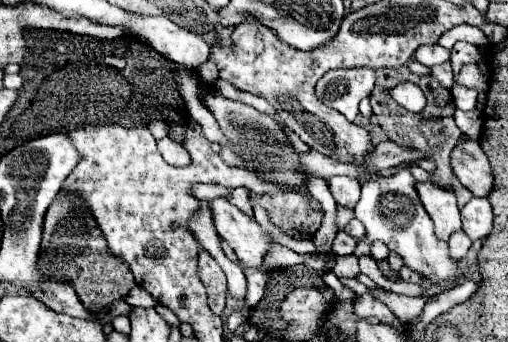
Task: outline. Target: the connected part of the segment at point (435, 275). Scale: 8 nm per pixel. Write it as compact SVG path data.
M402 170L388 178L370 178L362 184L362 198L356 204L356 218L364 224L368 242L382 240L390 252L398 254L404 264L426 278L430 284L452 288L460 274L458 262L454 262L448 254L448 242L442 242L434 234L434 224L426 214L418 192L414 188L414 178L408 170Z

